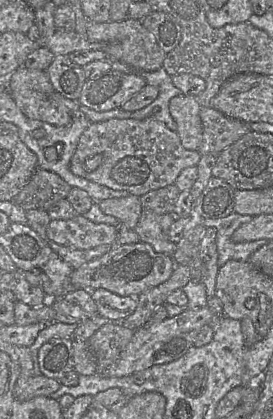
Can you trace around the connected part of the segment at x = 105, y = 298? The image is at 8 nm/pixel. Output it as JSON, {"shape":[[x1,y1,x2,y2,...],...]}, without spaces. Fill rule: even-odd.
{"shape":[[103,288,92,290,91,294,97,305,98,314,109,322,122,322,137,307,136,297,120,296]]}

